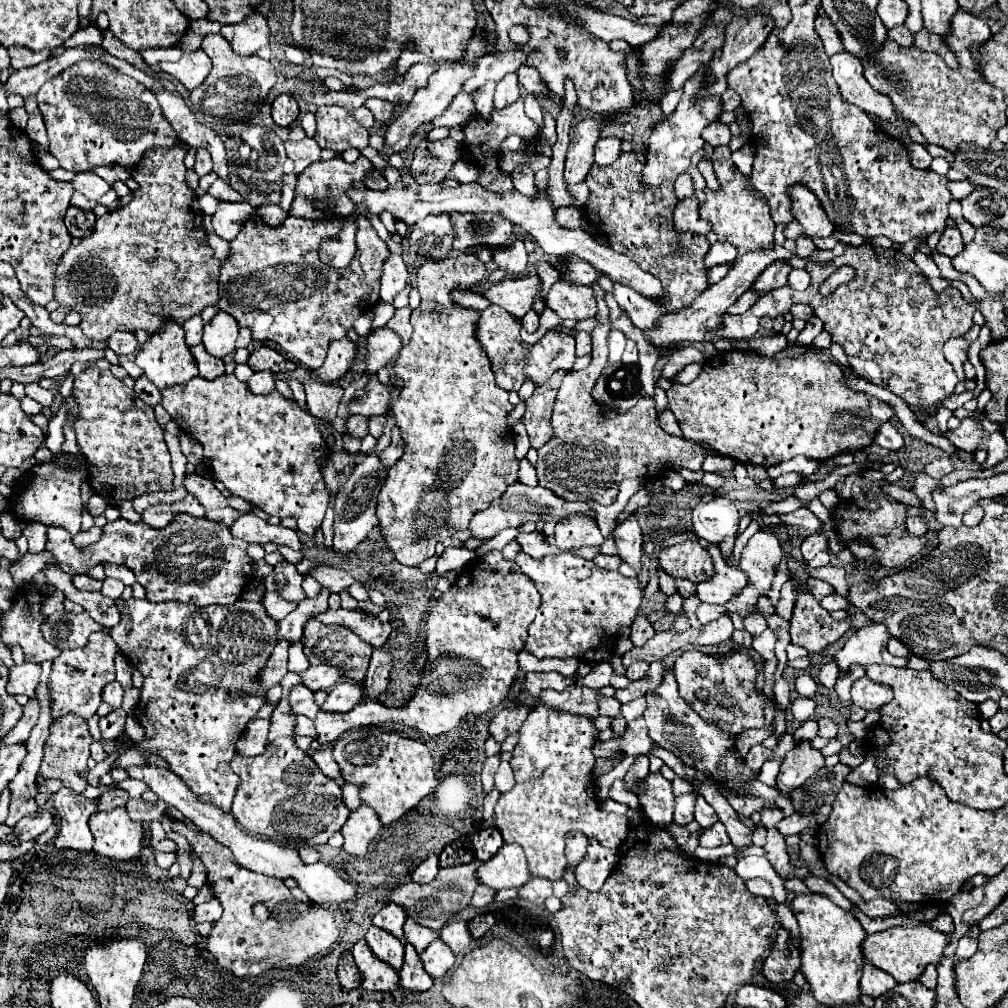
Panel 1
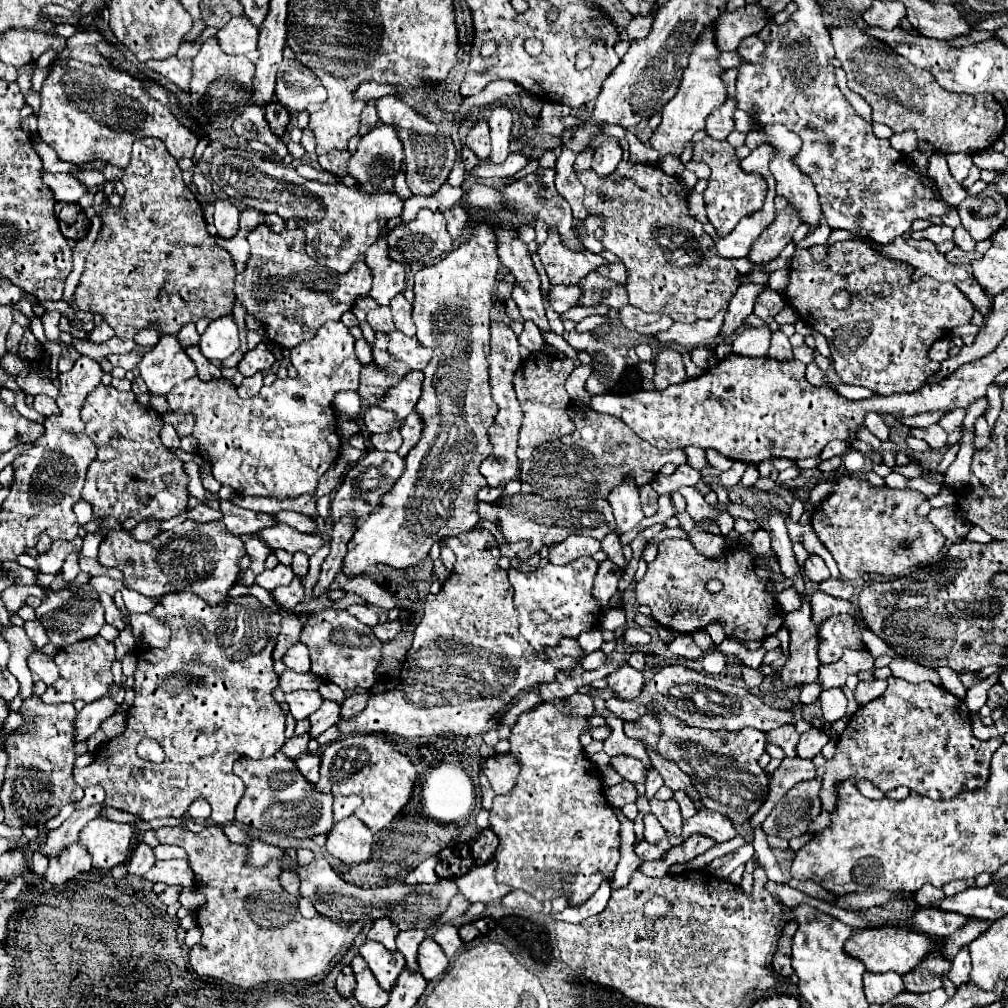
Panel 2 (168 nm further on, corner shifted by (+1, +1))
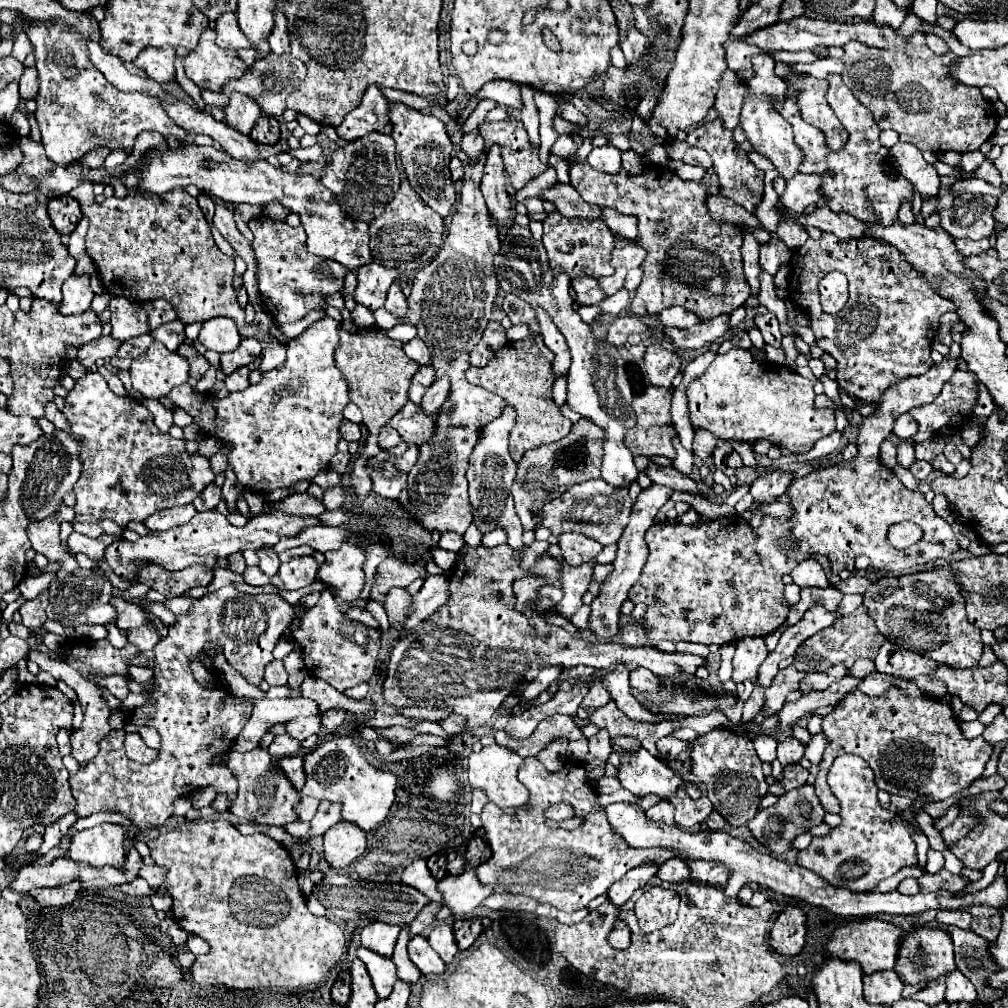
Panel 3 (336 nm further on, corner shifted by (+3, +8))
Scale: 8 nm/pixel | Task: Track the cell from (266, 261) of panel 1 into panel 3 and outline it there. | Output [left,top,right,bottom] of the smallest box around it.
[249,216,349,324]

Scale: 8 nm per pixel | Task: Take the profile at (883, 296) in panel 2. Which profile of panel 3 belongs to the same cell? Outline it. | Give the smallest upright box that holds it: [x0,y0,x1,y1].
[789,232,955,402]

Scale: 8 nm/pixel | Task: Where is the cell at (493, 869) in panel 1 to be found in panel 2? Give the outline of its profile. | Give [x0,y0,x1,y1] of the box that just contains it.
[457,863,511,903]

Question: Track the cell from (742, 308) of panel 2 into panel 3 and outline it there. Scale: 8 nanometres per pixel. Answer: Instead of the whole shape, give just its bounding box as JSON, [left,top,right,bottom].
[665,314,731,350]

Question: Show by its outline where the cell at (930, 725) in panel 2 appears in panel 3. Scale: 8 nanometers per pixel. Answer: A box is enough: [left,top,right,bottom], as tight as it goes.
[815,686,993,814]

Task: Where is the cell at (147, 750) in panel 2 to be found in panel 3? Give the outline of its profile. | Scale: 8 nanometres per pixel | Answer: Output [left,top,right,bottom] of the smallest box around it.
[125,732,159,764]

